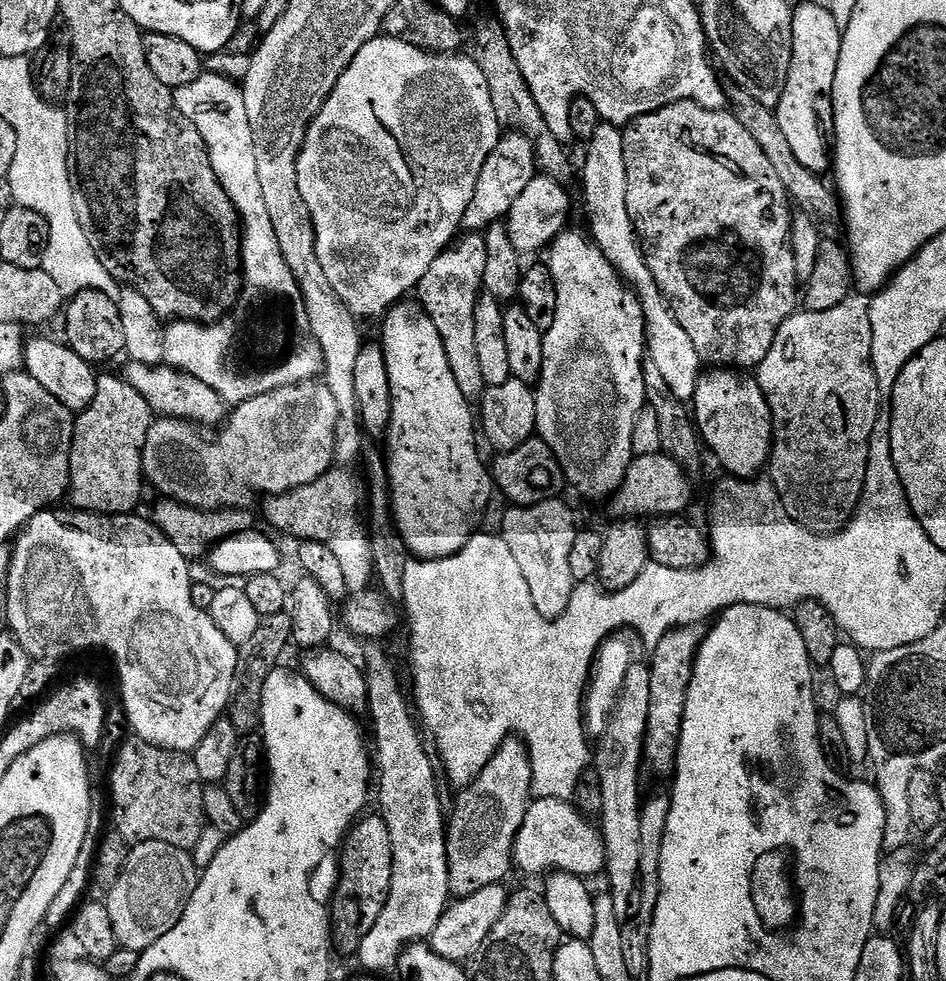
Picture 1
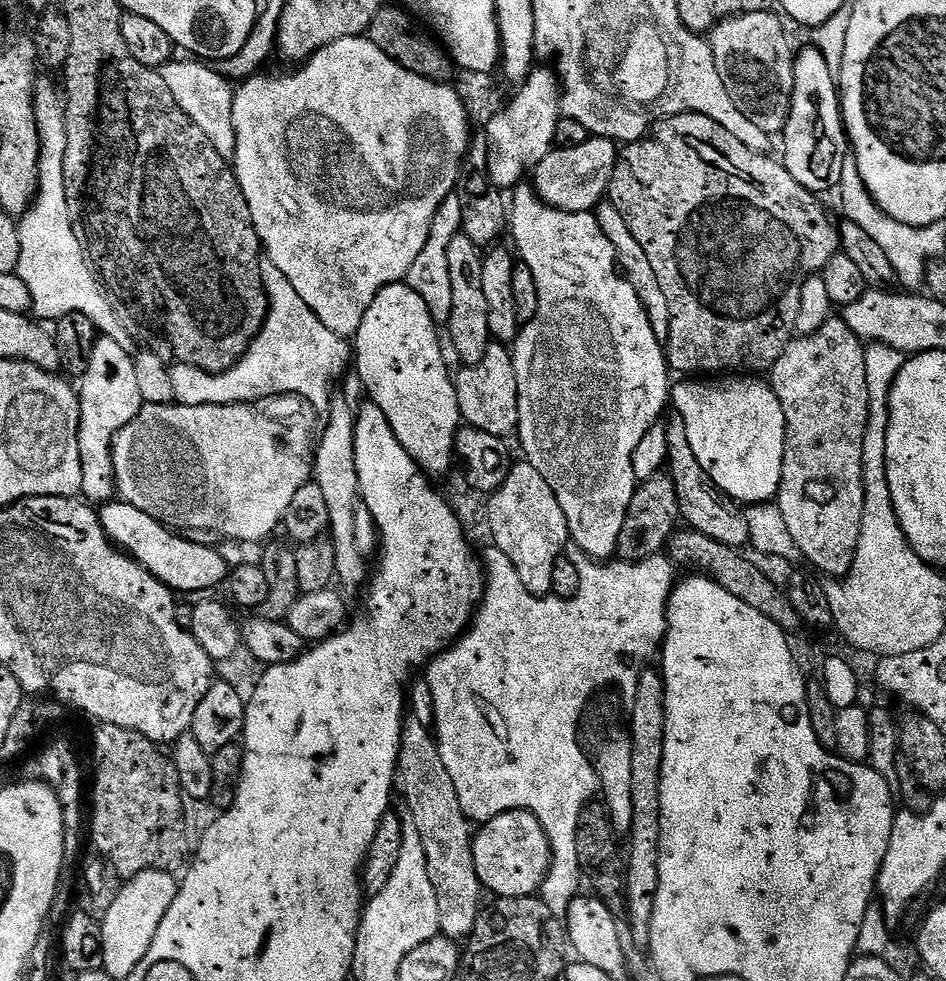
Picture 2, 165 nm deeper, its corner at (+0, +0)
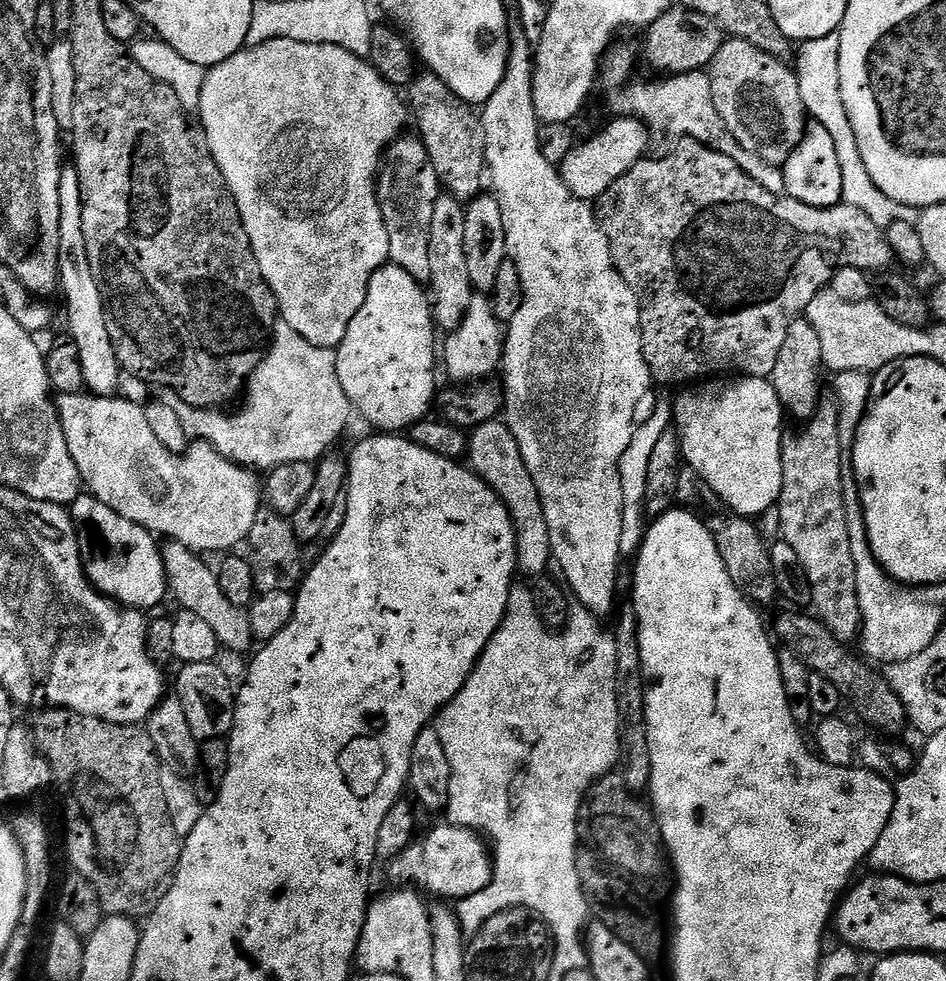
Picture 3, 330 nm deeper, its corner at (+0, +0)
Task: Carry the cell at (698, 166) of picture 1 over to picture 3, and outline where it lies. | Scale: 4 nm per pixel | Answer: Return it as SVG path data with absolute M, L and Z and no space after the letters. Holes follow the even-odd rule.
M677 139L671 151L656 159L660 160L639 160L630 171L622 174L622 178L618 178L618 182L614 182L614 186L610 186L610 190L606 190L606 194L600 196L598 219L600 229L610 242L610 254L614 258L616 269L638 298L644 357L650 366L652 379L657 385L684 386L689 382L716 378L721 374L735 374L737 377L771 377L778 362L778 353L782 350L782 342L786 342L786 330L790 330L792 323L810 306L812 299L831 285L838 270L857 268L869 274L880 274L891 269L888 267L894 264L892 247L888 244L885 229L870 218L866 218L866 214L862 214L862 210L854 206L841 202L832 208L815 208L793 200L787 194L775 196L770 190L754 182L754 178L750 178L750 174L746 174L746 170L742 170L742 166L738 166L734 158L726 158L726 154L697 140Z

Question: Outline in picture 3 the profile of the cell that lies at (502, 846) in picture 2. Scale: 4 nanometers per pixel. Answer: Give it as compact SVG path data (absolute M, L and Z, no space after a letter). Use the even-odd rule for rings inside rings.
M443 822L444 824L440 824L436 829L433 830L432 833L429 834L428 837L423 840L423 838L417 839L409 848L405 850L405 852L400 855L399 858L391 861L390 868L392 868L392 876L396 880L404 879L409 880L409 885L415 886L417 889L423 890L425 893L433 892L434 895L440 896L436 898L443 898L448 902L459 902L461 900L465 900L470 894L478 894L483 888L486 887L487 884L492 883L492 866L494 863L493 857L490 855L490 848L488 848L484 843L486 843L485 837L481 835L479 832L472 831L471 828L458 828L453 826L451 823Z

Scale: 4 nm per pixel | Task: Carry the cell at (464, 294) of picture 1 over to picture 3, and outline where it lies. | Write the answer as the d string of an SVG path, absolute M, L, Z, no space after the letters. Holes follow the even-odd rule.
M401 135L384 149L379 170L378 199L384 211L386 230L390 234L391 263L397 264L421 286L430 278L430 224L434 218L436 199L442 194L442 185L430 162L424 143L415 135Z

